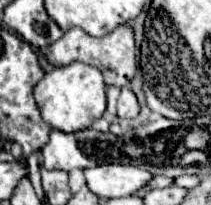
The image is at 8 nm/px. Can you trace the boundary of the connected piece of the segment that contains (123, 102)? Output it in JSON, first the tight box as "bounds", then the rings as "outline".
{"bounds":[118,87,140,119],"outline":[[[122,87],[122,93],[118,97],[118,117],[132,119],[138,113],[140,113],[140,105],[138,105],[138,99],[136,99],[134,91],[128,89],[128,87]]]}

